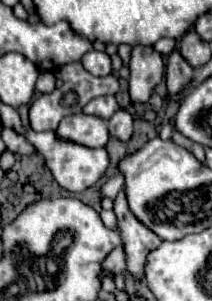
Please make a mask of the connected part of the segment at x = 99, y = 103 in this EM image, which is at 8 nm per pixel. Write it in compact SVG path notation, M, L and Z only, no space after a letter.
M104 95L104 97L96 97L90 103L86 103L82 111L88 115L96 115L100 119L110 119L116 109L118 109L116 99L112 95Z

